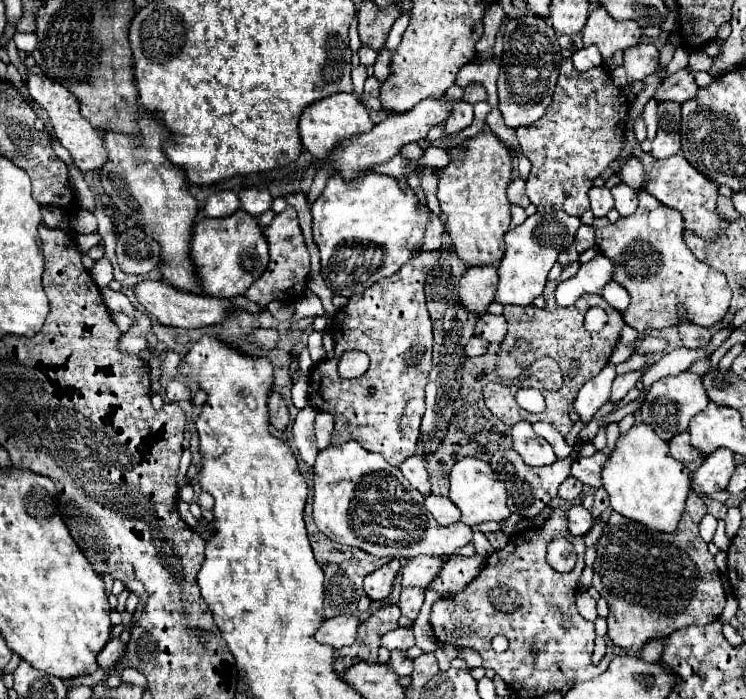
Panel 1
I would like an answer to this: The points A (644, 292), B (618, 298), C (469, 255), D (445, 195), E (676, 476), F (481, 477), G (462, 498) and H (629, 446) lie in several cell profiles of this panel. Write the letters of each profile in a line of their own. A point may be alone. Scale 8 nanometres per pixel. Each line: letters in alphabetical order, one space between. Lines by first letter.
A
B
C D
E H
F G

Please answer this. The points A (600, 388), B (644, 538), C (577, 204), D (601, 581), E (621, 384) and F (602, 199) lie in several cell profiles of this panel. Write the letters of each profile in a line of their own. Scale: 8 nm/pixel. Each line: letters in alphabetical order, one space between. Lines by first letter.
A
B D
C
E
F

